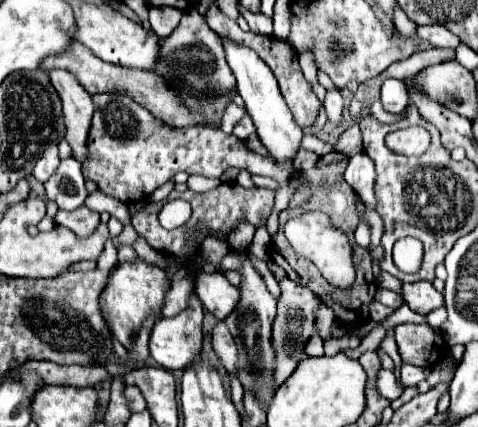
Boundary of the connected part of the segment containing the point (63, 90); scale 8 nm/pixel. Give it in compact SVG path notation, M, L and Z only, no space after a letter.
M51 70L49 78L63 102L63 118L65 118L65 128L67 128L65 140L71 144L73 156L79 162L85 162L91 116L95 112L93 100L83 90L83 86L75 80L75 76L67 74L67 70Z

